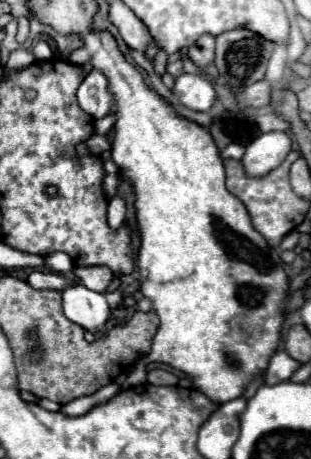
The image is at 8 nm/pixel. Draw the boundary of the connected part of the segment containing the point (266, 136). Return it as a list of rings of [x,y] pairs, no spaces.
[[[283,131],[261,133],[253,143],[247,145],[241,159],[247,177],[265,177],[269,171],[279,167],[291,151],[291,137]]]

